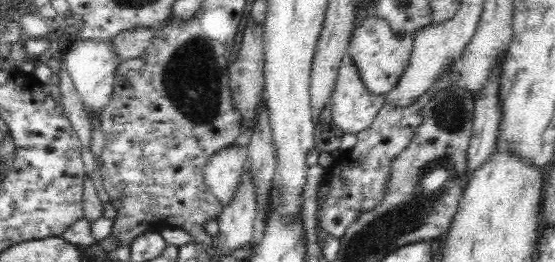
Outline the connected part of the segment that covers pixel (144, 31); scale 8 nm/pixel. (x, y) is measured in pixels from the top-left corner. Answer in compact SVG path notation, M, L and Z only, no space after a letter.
M140 27L132 30L123 30L112 38L114 51L121 62L132 58L139 58L148 47L159 28Z

